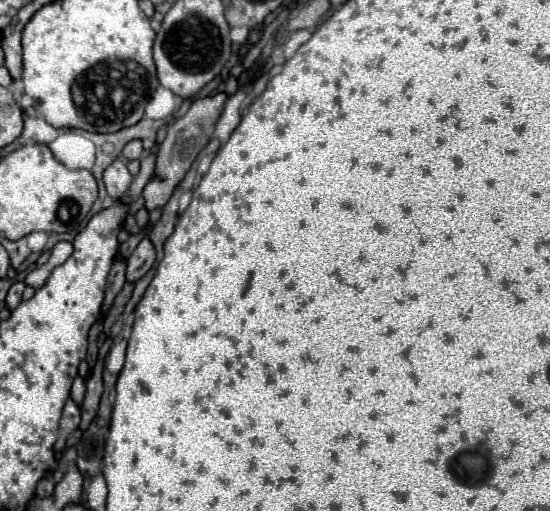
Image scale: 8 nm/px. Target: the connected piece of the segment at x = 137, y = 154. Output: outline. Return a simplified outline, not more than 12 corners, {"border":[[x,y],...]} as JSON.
{"border":[[139,140],[123,148],[121,156],[125,162],[139,160],[143,152]]}

